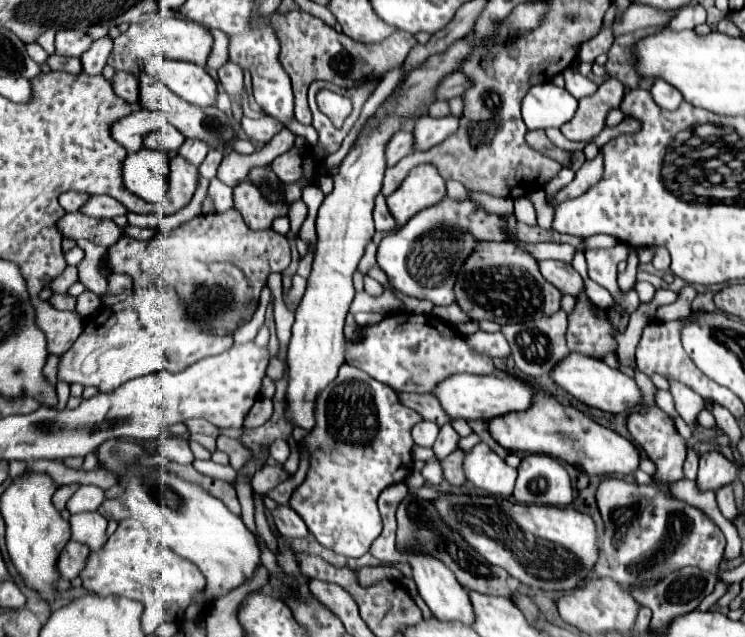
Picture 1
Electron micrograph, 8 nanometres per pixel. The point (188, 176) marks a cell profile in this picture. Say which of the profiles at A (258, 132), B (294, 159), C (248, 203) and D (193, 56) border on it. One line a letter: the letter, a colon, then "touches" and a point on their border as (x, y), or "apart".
A: apart
B: apart
C: apart
D: apart

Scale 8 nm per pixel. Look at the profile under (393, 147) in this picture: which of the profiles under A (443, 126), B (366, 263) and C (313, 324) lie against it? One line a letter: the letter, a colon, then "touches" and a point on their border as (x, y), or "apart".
A: touches (413, 141)
B: apart
C: touches (385, 147)

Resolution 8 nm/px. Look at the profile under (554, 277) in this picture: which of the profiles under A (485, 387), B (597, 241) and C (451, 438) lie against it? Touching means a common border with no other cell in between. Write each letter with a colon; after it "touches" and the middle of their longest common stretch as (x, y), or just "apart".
A: apart
B: apart
C: apart

